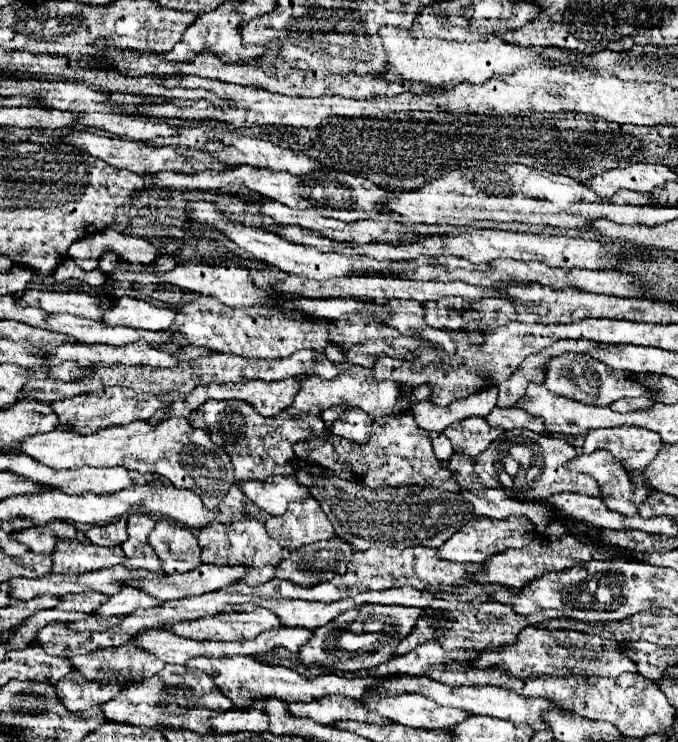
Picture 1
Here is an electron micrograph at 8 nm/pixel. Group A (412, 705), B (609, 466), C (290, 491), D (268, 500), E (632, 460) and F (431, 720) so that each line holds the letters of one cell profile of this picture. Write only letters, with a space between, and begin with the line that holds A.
A F
B
C D
E

